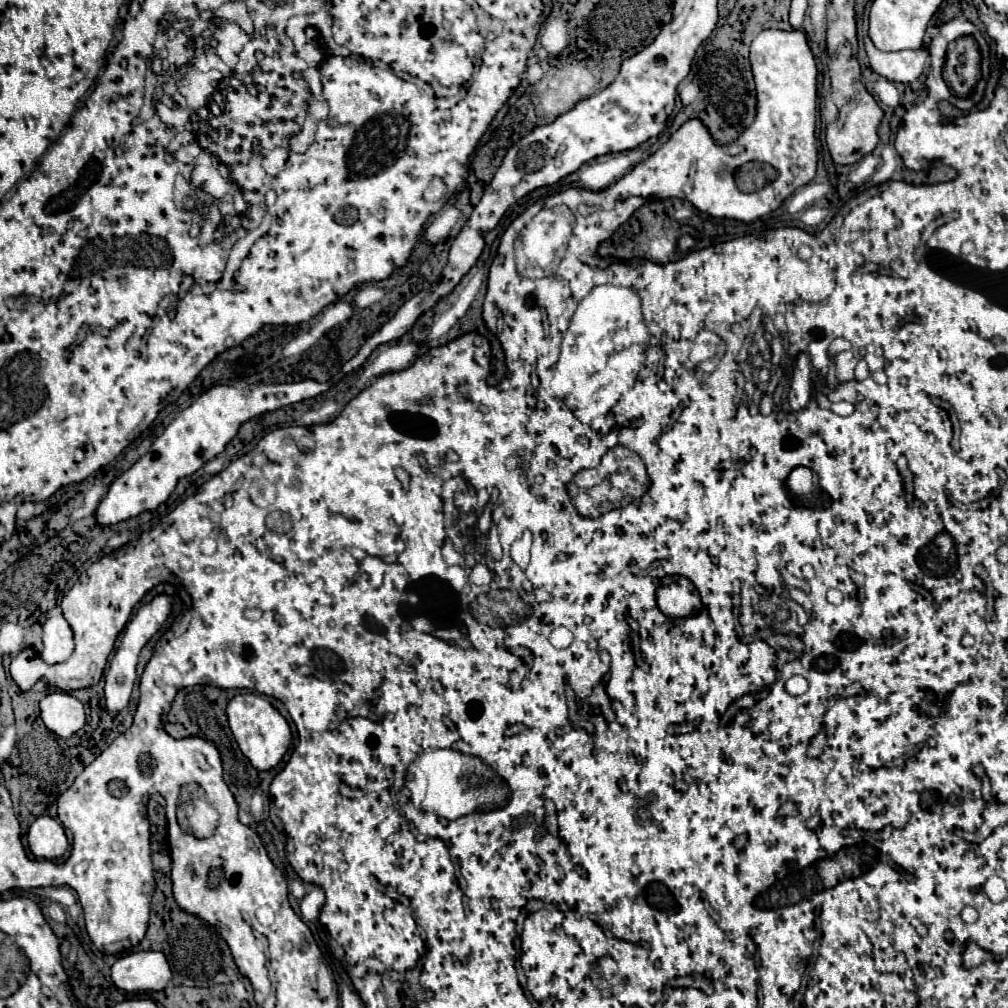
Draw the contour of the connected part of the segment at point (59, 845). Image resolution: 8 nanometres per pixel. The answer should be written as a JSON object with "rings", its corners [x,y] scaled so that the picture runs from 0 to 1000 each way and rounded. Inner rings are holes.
{"rings":[[[41,809],[33,814],[27,832],[31,846],[39,852],[59,852],[68,840],[63,818],[49,809]]]}

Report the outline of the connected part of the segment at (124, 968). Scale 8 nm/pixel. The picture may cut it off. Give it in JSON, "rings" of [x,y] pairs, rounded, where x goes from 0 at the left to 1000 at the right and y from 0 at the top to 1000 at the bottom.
{"rings":[[[134,943],[116,951],[110,959],[110,971],[122,983],[160,983],[170,973],[168,963],[168,953],[160,943]]]}

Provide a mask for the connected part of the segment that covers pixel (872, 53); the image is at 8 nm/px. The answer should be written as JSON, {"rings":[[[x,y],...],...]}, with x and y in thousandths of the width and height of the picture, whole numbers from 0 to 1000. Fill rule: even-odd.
{"rings":[[[858,37],[858,49],[864,61],[864,68],[888,82],[906,82],[920,64],[920,49],[910,51],[872,51],[862,37]]]}

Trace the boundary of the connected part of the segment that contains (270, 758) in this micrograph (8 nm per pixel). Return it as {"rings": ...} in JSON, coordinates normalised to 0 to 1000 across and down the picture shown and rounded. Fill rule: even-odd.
{"rings":[[[251,688],[233,689],[225,699],[225,713],[229,727],[237,737],[237,743],[255,765],[267,765],[275,761],[275,757],[281,753],[289,739],[289,723],[283,711],[267,695]]]}

